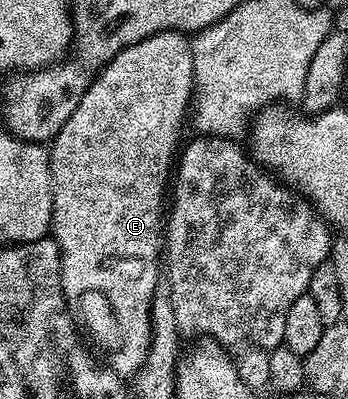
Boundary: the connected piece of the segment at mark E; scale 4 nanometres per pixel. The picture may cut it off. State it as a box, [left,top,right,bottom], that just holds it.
[48,31,194,377]

